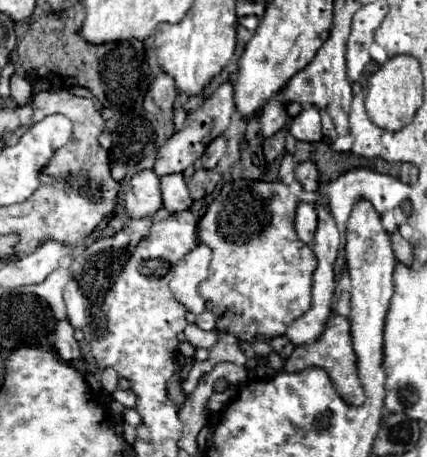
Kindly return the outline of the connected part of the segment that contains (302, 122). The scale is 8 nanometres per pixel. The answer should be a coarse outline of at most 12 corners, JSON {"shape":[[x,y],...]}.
{"shape":[[305,107],[289,131],[295,139],[315,143],[323,139],[315,107]]}

